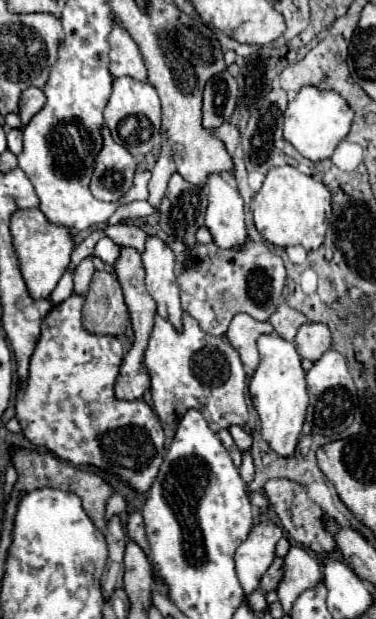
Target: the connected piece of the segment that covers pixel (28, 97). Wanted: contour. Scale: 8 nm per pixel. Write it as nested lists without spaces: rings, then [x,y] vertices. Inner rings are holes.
[[[35,86],[28,87],[21,93],[20,105],[19,105],[19,119],[21,119],[21,125],[27,125],[29,119],[43,109],[47,97],[43,93],[42,89]]]

